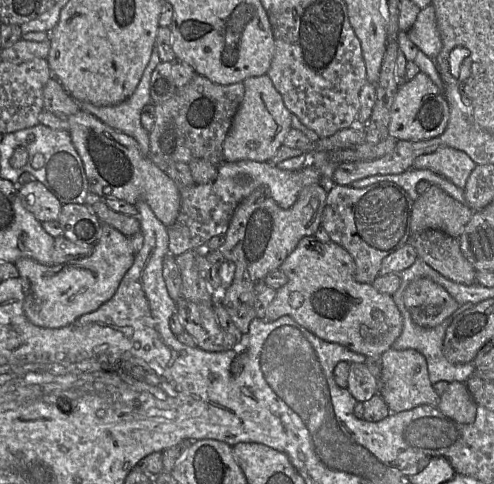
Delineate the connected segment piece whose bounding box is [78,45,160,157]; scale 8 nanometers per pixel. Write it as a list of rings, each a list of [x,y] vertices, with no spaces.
[[[156,45],[135,92],[125,101],[112,106],[96,106],[91,103],[78,103],[81,111],[88,112],[114,130],[134,138],[143,155],[149,157],[149,132],[141,124],[141,112],[151,102],[151,76],[160,63]]]

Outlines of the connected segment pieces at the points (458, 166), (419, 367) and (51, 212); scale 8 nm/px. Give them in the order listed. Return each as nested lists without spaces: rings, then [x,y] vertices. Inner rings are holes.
[[[442,147],[431,153],[420,155],[412,168],[430,170],[463,189],[476,163],[463,151]]]
[[[390,348],[381,356],[382,372],[379,378],[378,394],[384,399],[391,413],[411,410],[421,405],[438,407],[441,396],[429,379],[426,358],[417,350],[394,350]]]
[[[32,180],[17,186],[23,206],[40,222],[57,221],[62,204],[41,182]]]

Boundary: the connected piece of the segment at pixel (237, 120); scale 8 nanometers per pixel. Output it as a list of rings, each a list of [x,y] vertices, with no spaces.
[[[268,74],[246,78],[242,83],[245,93],[223,142],[224,160],[269,162],[284,144],[287,133],[292,129],[292,113],[285,106],[281,94]]]

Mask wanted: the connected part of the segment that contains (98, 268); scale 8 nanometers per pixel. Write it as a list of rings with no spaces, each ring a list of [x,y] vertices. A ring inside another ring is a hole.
[[[101,224],[102,231],[90,256],[63,264],[45,265],[29,257],[18,259],[14,264],[19,270],[24,293],[23,310],[27,319],[43,328],[62,328],[75,322],[80,316],[97,310],[115,294],[123,276],[132,266],[135,253],[130,239],[108,224]]]

